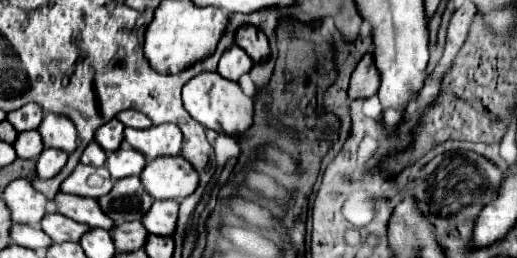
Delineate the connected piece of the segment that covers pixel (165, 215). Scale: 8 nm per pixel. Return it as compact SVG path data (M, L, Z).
M155 200L149 212L143 216L143 224L151 234L171 236L177 222L177 208L175 200Z

